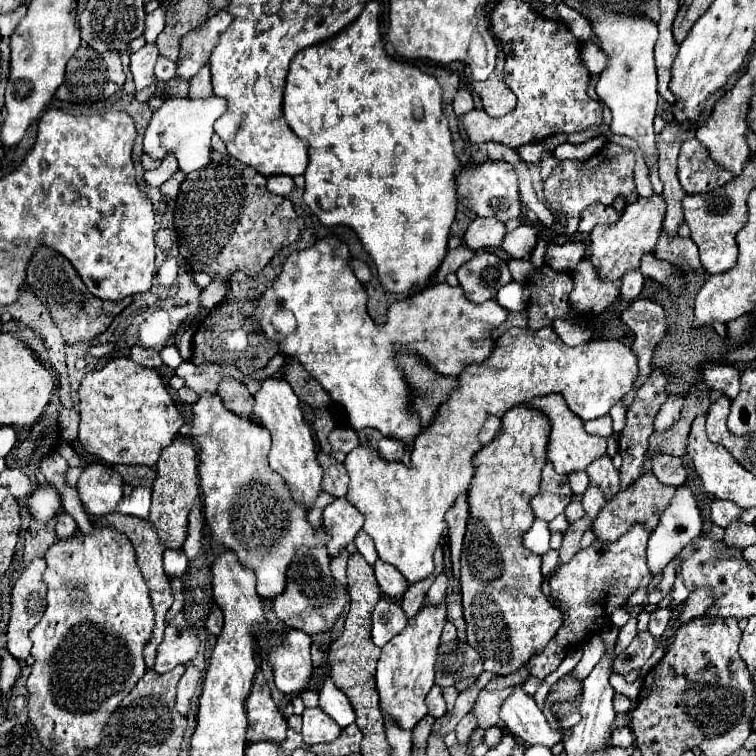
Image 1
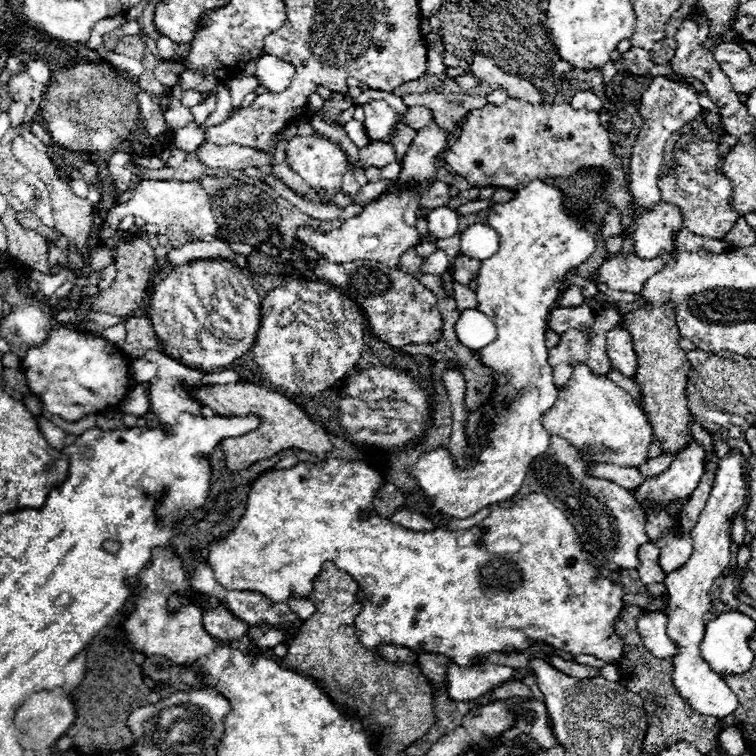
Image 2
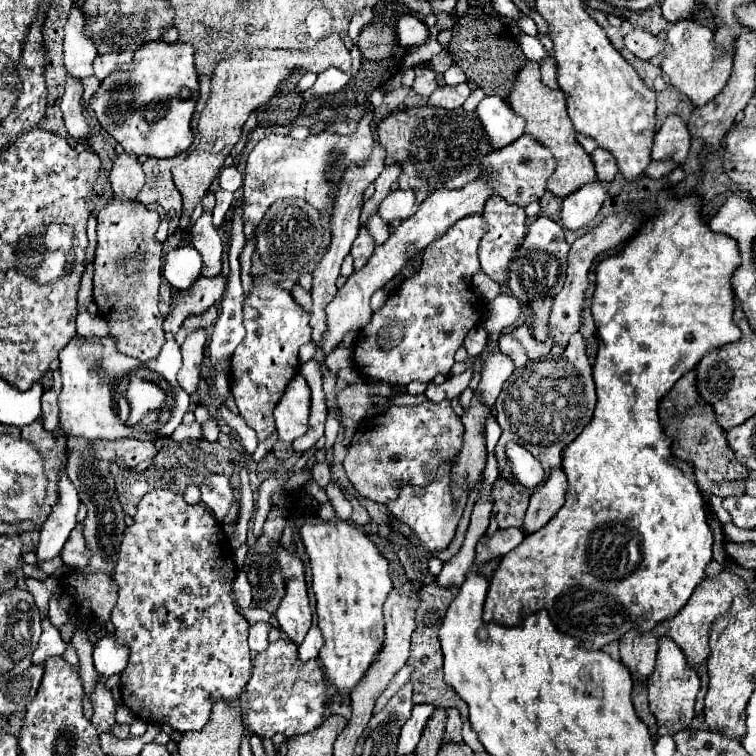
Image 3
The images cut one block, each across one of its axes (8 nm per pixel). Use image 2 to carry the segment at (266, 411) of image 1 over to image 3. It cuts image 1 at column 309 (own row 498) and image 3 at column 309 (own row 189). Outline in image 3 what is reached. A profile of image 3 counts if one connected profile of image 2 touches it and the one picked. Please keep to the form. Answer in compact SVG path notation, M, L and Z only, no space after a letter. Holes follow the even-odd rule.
M308 520L300 528L300 536L312 564L312 590L316 594L318 628L322 630L326 642L318 660L328 686L336 688L338 694L350 694L384 646L386 624L382 606L392 590L388 560L364 532L344 520Z

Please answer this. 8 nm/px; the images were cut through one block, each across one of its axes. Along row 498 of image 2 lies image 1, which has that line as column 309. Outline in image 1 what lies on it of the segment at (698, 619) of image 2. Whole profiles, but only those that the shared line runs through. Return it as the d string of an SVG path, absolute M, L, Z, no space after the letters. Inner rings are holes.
M306 708L304 714L304 726L302 726L302 736L308 746L312 744L322 744L322 742L332 742L340 736L340 726L326 716L322 708Z

